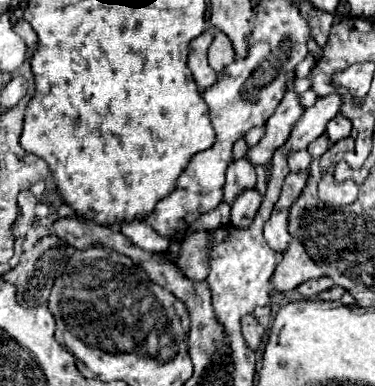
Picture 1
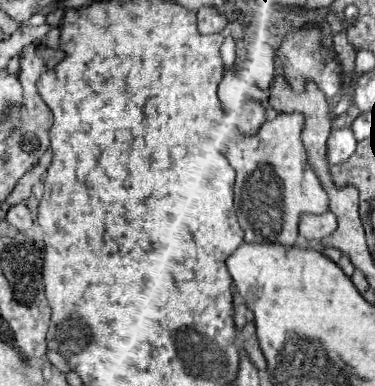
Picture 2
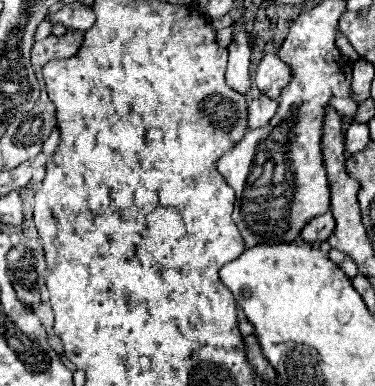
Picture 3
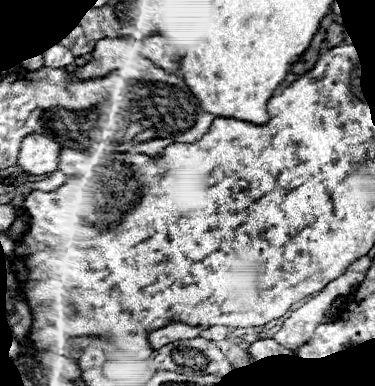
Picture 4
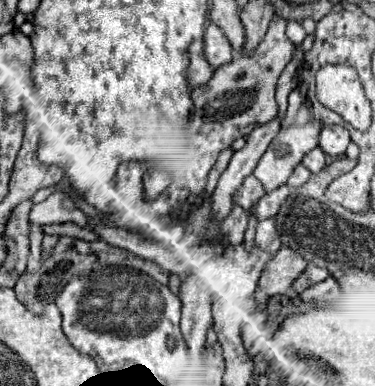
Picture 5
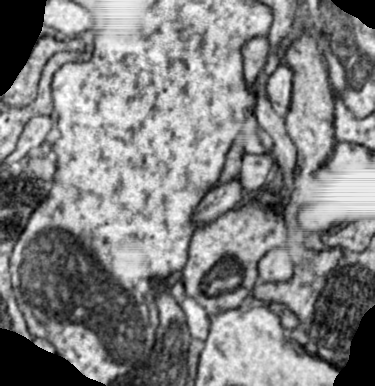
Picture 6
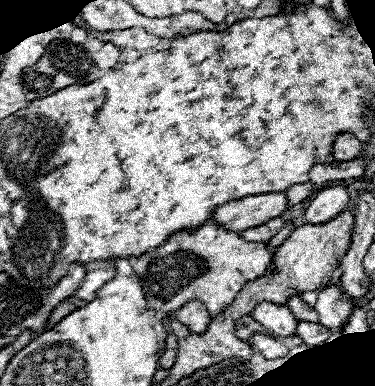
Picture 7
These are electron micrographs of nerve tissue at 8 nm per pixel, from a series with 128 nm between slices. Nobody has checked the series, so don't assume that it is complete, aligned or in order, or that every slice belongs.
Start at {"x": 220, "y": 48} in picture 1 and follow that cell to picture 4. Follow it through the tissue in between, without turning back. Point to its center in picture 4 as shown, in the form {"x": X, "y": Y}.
{"x": 37, "y": 155}

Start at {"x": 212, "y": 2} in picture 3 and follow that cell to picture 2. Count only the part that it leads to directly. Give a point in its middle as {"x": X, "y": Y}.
{"x": 210, "y": 21}

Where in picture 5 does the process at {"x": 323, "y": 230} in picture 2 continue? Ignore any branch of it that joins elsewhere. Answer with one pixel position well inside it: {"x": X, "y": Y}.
{"x": 267, "y": 238}

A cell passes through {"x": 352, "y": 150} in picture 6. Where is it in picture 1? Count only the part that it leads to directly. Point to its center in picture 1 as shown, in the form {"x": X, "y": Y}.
{"x": 278, "y": 128}

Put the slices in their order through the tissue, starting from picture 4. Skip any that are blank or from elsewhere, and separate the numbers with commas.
4, 3, 2, 7, 6, 1, 5

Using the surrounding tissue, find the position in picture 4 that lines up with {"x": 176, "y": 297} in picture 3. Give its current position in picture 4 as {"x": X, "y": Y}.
{"x": 292, "y": 159}

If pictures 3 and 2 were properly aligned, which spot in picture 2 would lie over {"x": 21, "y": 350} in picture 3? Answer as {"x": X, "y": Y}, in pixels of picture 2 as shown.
{"x": 16, "y": 350}

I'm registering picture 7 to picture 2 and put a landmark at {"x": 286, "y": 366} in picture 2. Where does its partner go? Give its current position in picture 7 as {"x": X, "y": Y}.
{"x": 58, "y": 351}

